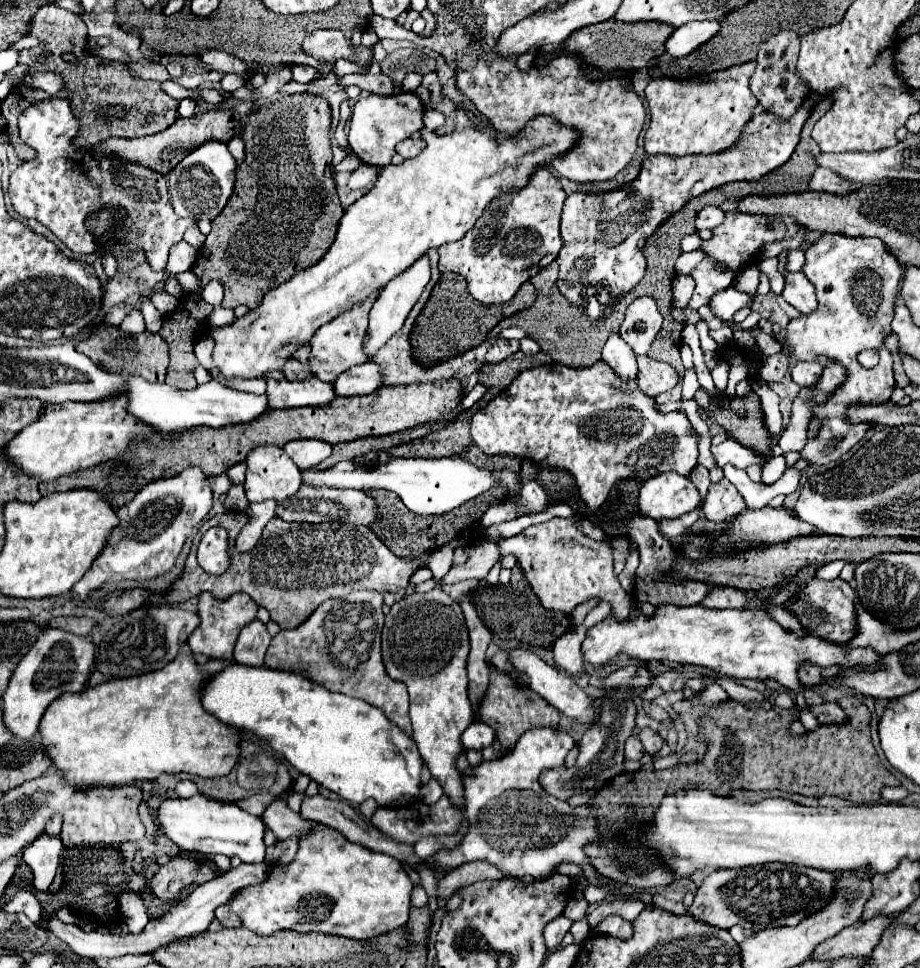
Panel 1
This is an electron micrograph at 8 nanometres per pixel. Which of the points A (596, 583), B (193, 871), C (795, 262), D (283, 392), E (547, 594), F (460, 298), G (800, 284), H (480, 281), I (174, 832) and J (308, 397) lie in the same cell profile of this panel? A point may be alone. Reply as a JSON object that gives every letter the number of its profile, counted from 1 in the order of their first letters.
{"A":1,"B":2,"C":3,"D":4,"E":1,"F":5,"G":6,"H":7,"I":8,"J":4}

